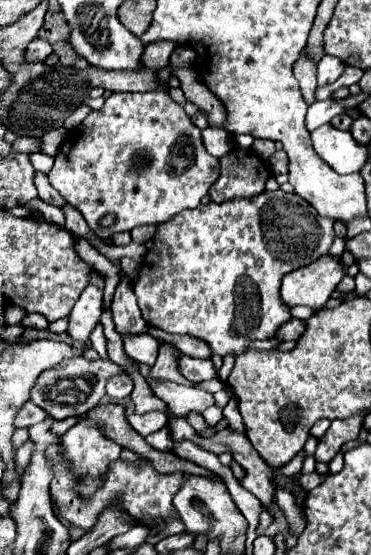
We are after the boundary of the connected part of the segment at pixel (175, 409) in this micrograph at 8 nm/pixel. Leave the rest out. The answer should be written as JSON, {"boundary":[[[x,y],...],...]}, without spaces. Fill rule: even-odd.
{"boundary":[[[139,364],[139,368],[145,380],[151,384],[153,394],[165,401],[169,412],[175,416],[187,418],[189,412],[203,412],[205,408],[215,404],[213,394],[205,392],[203,388],[191,388],[191,386],[183,386],[177,382],[163,382],[163,380],[157,382],[149,378],[149,366]]]}

